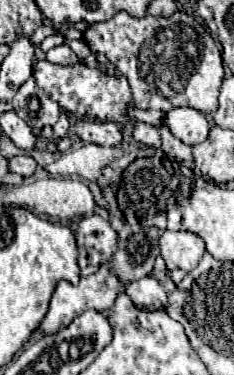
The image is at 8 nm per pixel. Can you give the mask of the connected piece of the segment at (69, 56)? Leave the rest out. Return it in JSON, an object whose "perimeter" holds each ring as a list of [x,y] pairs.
{"perimeter":[[[57,46],[57,48],[51,48],[47,52],[47,60],[51,64],[57,64],[57,66],[75,66],[79,64],[79,58],[75,56],[75,52],[69,48],[69,46]]]}

